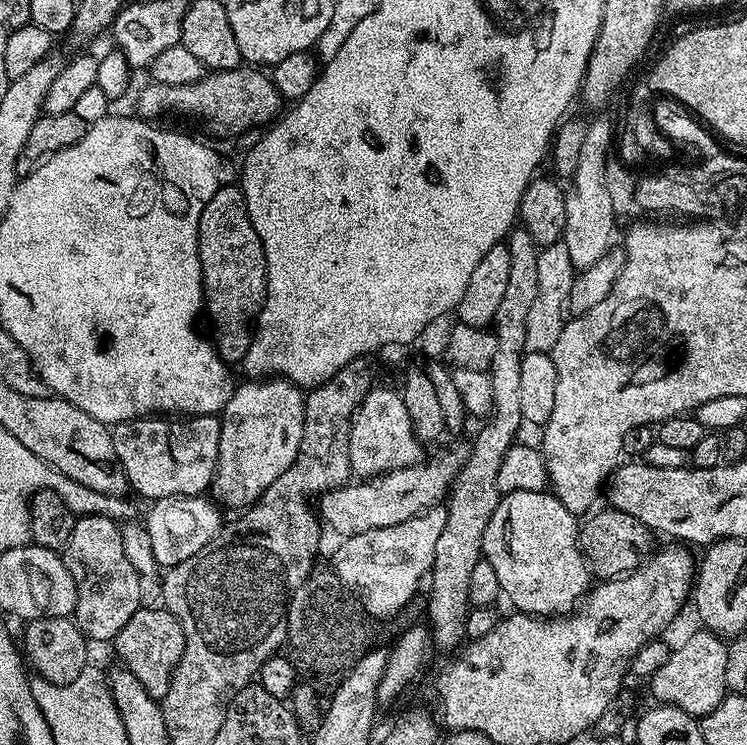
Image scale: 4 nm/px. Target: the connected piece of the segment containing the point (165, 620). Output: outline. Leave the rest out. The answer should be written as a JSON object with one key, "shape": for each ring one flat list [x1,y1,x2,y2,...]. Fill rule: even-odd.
{"shape":[[163,606,140,607,134,618,130,618,130,622,126,622,122,630,118,630,114,647,116,647,116,656,120,659,117,661,128,668,130,674,138,678,138,682,142,682,146,694,150,694,150,698,155,700,163,700,166,690,170,690,170,678,182,658,184,649,182,626,176,621,174,614,170,614]]}

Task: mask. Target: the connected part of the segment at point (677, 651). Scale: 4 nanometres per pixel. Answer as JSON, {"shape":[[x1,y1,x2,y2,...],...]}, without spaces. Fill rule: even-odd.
{"shape":[[699,630,688,636,680,645,672,648,666,666,662,666,650,677,653,701,669,704,693,718,711,714,729,695,726,686,726,654,728,644,721,637,707,630]]}

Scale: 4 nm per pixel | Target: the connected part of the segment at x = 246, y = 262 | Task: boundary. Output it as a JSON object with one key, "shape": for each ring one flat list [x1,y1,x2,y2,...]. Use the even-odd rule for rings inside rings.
{"shape":[[235,183,225,184,206,202,198,222,198,254,204,279,203,311,212,323,210,339,225,364,239,365,252,345,256,318,268,289,268,275,258,230,250,222,244,192]]}

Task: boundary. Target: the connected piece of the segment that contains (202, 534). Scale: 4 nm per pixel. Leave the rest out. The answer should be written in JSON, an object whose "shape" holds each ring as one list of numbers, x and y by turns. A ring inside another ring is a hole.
{"shape":[[204,494,158,498,151,501,147,507,148,517,143,518,142,525,150,534,154,558,164,570,178,566,178,562,186,562,186,558,194,558,198,550,205,548,222,531,219,512,221,509]]}

